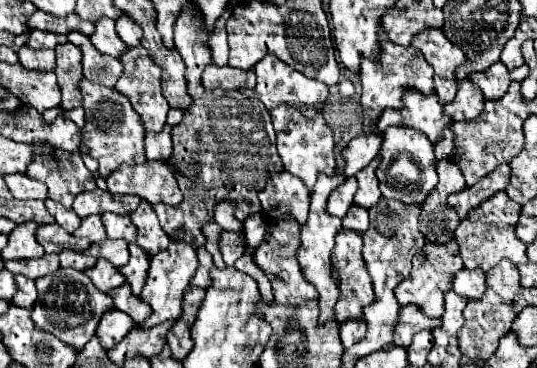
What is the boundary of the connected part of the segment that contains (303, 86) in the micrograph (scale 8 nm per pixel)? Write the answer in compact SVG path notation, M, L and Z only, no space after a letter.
M267 55L263 61L257 63L257 85L251 90L240 89L239 92L246 97L254 97L259 99L259 101L263 101L267 105L267 109L271 109L275 105L281 105L281 103L297 105L297 107L303 109L303 113L307 117L313 117L317 113L315 105L317 103L325 103L327 93L329 93L327 87L321 81L305 77L303 73L299 73L293 67L289 67L283 61L279 61L275 55Z

